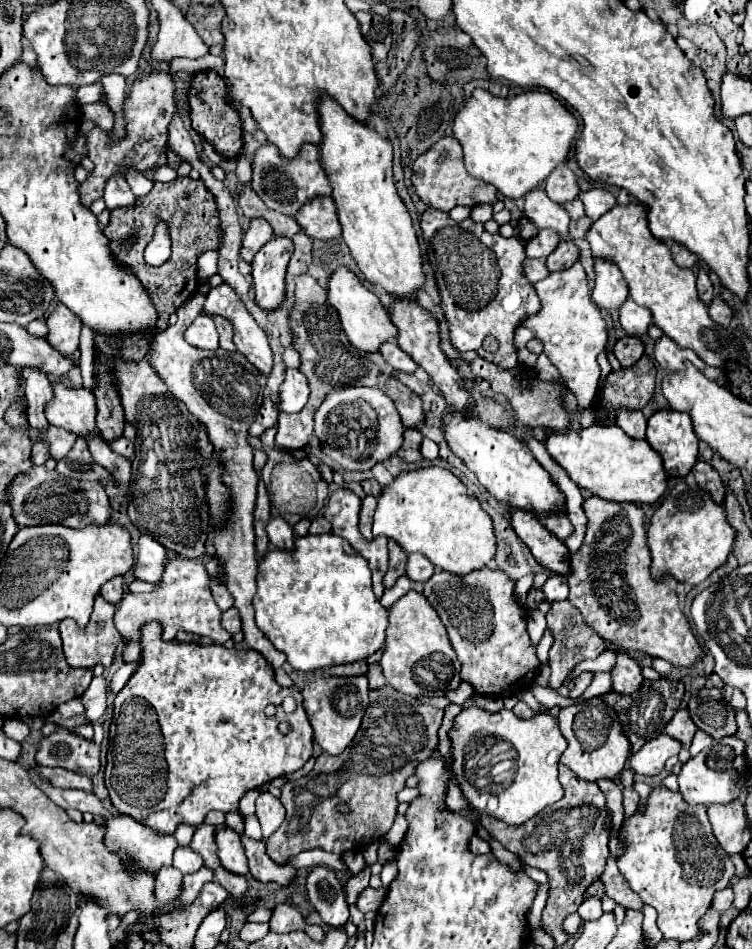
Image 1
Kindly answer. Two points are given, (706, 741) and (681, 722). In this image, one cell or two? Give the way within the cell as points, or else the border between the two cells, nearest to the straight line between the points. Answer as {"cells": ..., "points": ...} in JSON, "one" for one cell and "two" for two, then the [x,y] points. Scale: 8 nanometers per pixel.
{"cells":"two","points":[[691,757],[689,751],[691,741],[694,739],[695,733],[699,729]]}

